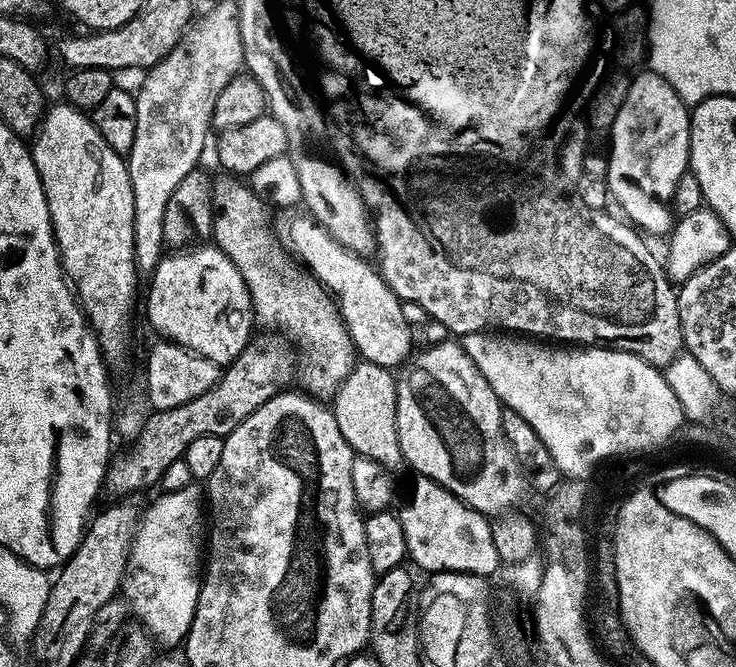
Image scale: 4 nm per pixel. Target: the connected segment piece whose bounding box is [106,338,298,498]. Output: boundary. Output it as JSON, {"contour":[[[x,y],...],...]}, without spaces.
{"contour":[[[272,339],[276,340],[266,341],[264,348],[248,347],[233,364],[227,365],[223,369],[220,383],[216,384],[209,392],[202,394],[198,399],[186,402],[185,405],[178,406],[177,409],[170,409],[165,412],[153,411],[149,415],[140,437],[131,441],[129,448],[132,449],[129,452],[122,453],[121,456],[119,453],[109,463],[106,479],[107,491],[110,490],[114,495],[120,496],[116,498],[132,498],[135,492],[140,492],[143,488],[152,488],[155,484],[157,487],[163,481],[166,470],[170,470],[170,466],[174,466],[174,462],[184,459],[190,442],[194,442],[197,438],[203,436],[227,438],[234,430],[238,430],[238,426],[242,426],[242,422],[246,422],[246,418],[250,418],[250,414],[254,414],[262,406],[266,406],[266,402],[270,402],[275,396],[281,395],[291,385],[288,384],[291,380],[293,383],[298,368],[298,360],[293,349],[283,339]]]}

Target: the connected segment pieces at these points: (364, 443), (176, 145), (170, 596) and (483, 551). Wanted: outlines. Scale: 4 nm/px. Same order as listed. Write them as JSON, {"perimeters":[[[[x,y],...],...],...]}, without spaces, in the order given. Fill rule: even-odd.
{"perimeters":[[[[365,362],[357,363],[344,384],[337,390],[334,411],[338,430],[357,457],[365,456],[389,470],[404,468],[396,421],[396,376],[389,369]]],[[[235,3],[220,4],[209,16],[201,15],[191,25],[187,35],[164,61],[147,73],[148,76],[136,96],[138,106],[138,134],[134,150],[127,157],[128,173],[134,190],[134,242],[136,243],[136,271],[141,277],[151,278],[166,255],[164,242],[164,219],[166,206],[174,198],[174,190],[201,167],[204,147],[208,144],[212,115],[219,96],[230,85],[232,79],[240,75],[245,67],[242,34]]],[[[193,486],[181,492],[161,495],[161,500],[143,517],[136,542],[132,545],[132,558],[128,562],[128,574],[122,589],[131,607],[135,609],[135,619],[140,619],[145,629],[157,641],[183,645],[196,622],[196,612],[200,606],[200,586],[202,583],[202,552],[200,539],[206,536],[206,508],[202,503],[202,492]]],[[[419,477],[416,482],[406,506],[400,510],[411,561],[431,574],[463,572],[464,575],[492,577],[502,563],[491,519],[466,507],[457,496],[428,478]]]]}

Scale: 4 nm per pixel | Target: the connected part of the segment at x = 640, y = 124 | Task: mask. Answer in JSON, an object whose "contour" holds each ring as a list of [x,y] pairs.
{"contour":[[[645,70],[636,81],[631,81],[626,106],[622,106],[622,114],[618,114],[610,136],[612,146],[606,179],[611,199],[620,203],[623,215],[641,233],[649,237],[671,237],[678,223],[674,211],[676,191],[684,176],[689,175],[692,163],[689,105],[674,89],[660,84],[651,71]]]}

